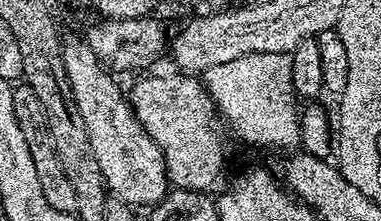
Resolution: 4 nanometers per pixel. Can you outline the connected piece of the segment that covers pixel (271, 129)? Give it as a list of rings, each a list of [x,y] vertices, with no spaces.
[[[251,54],[238,56],[230,64],[212,66],[202,75],[217,115],[238,141],[248,146],[269,146],[272,150],[291,151],[301,145],[298,99],[292,93],[290,80],[291,63],[287,54]]]

